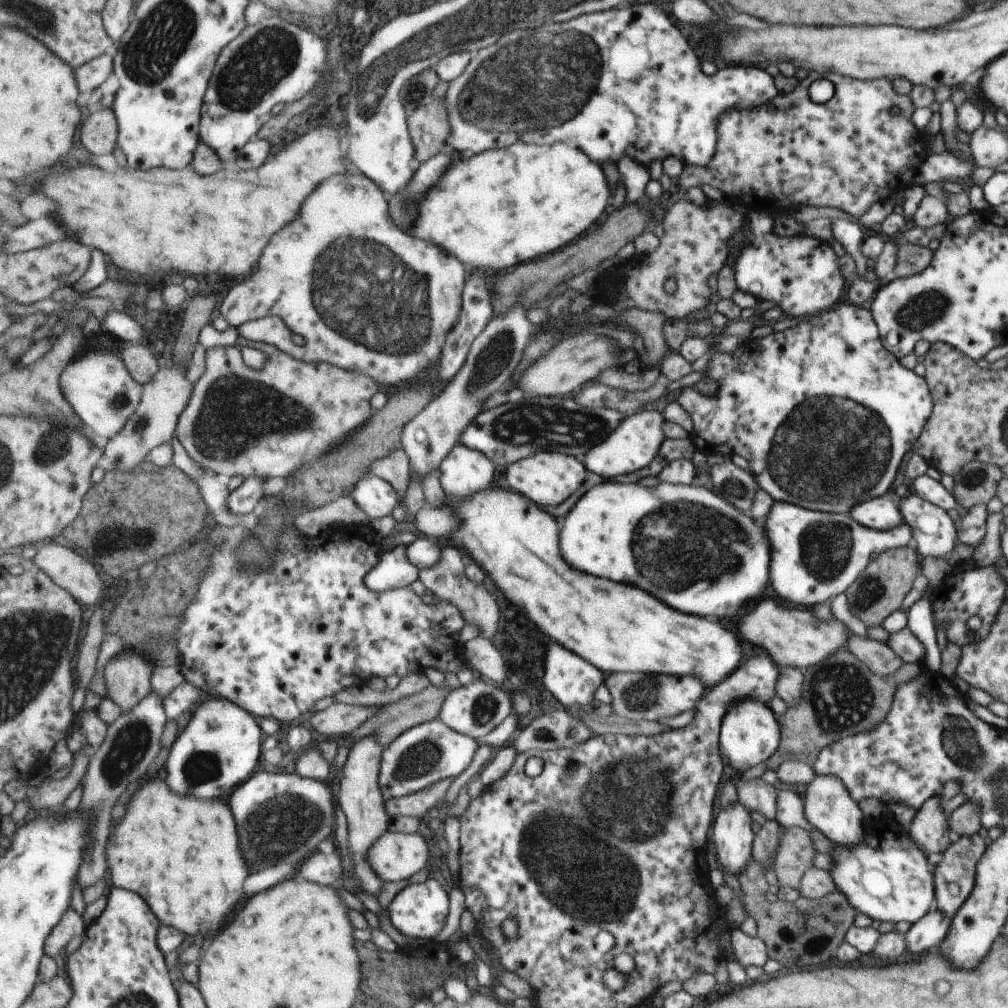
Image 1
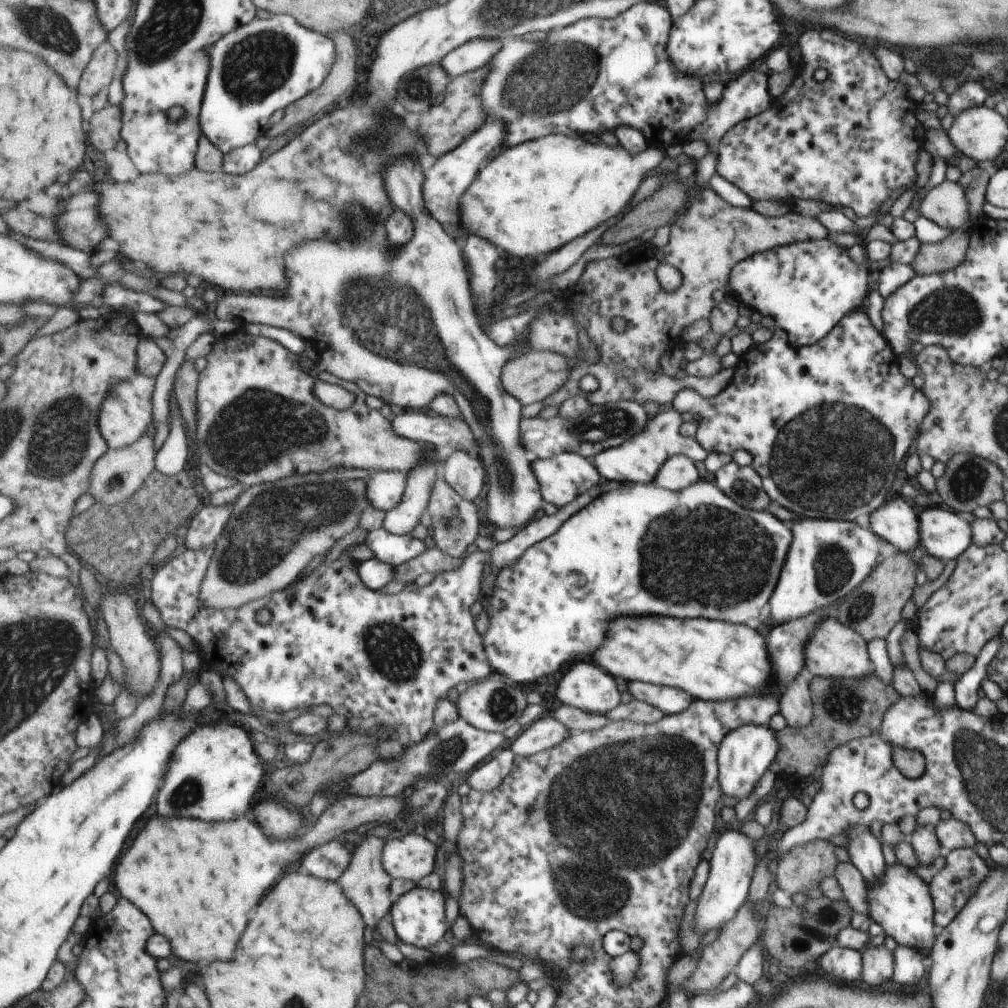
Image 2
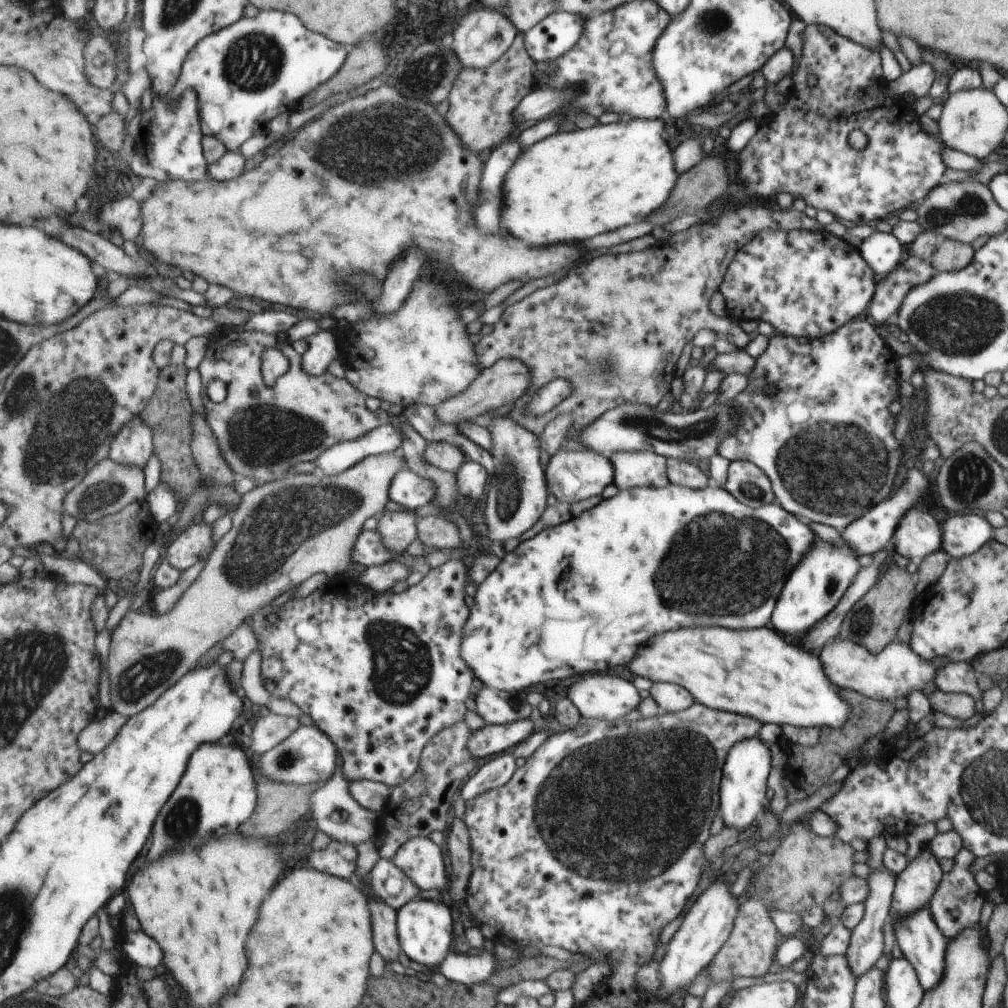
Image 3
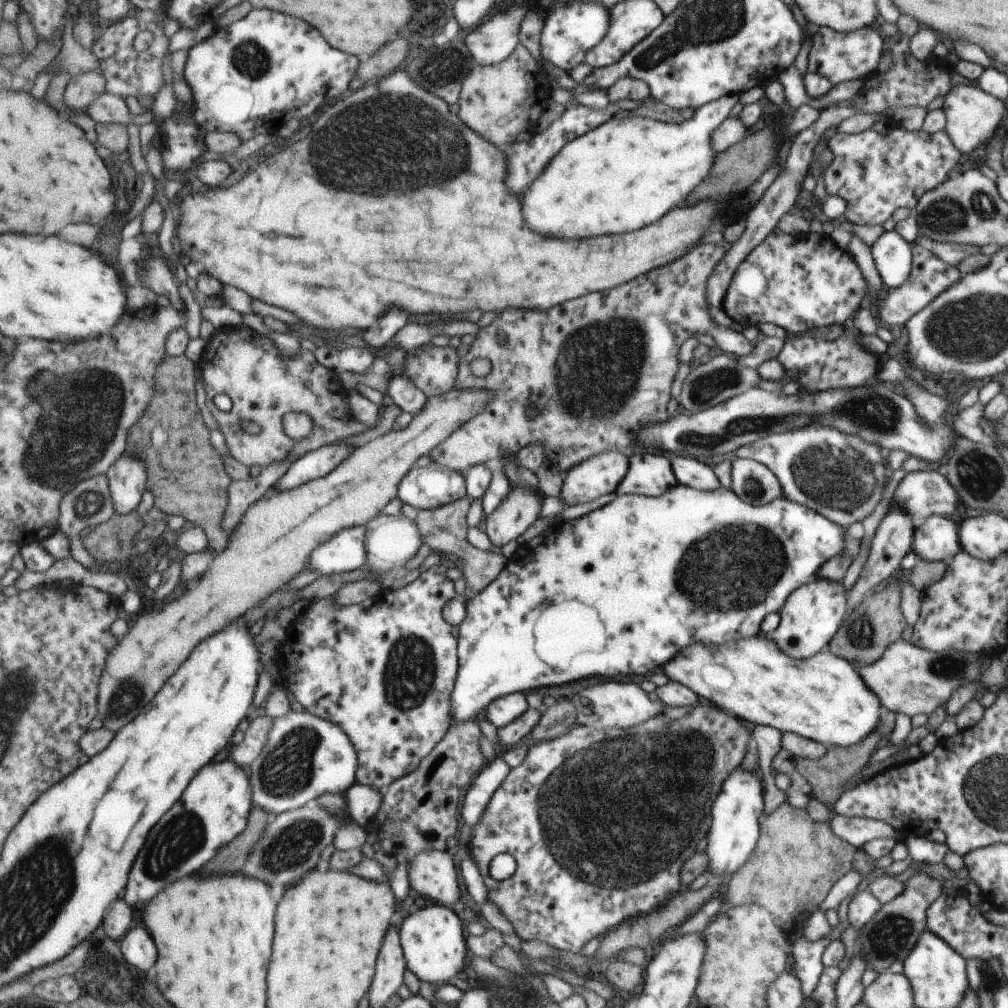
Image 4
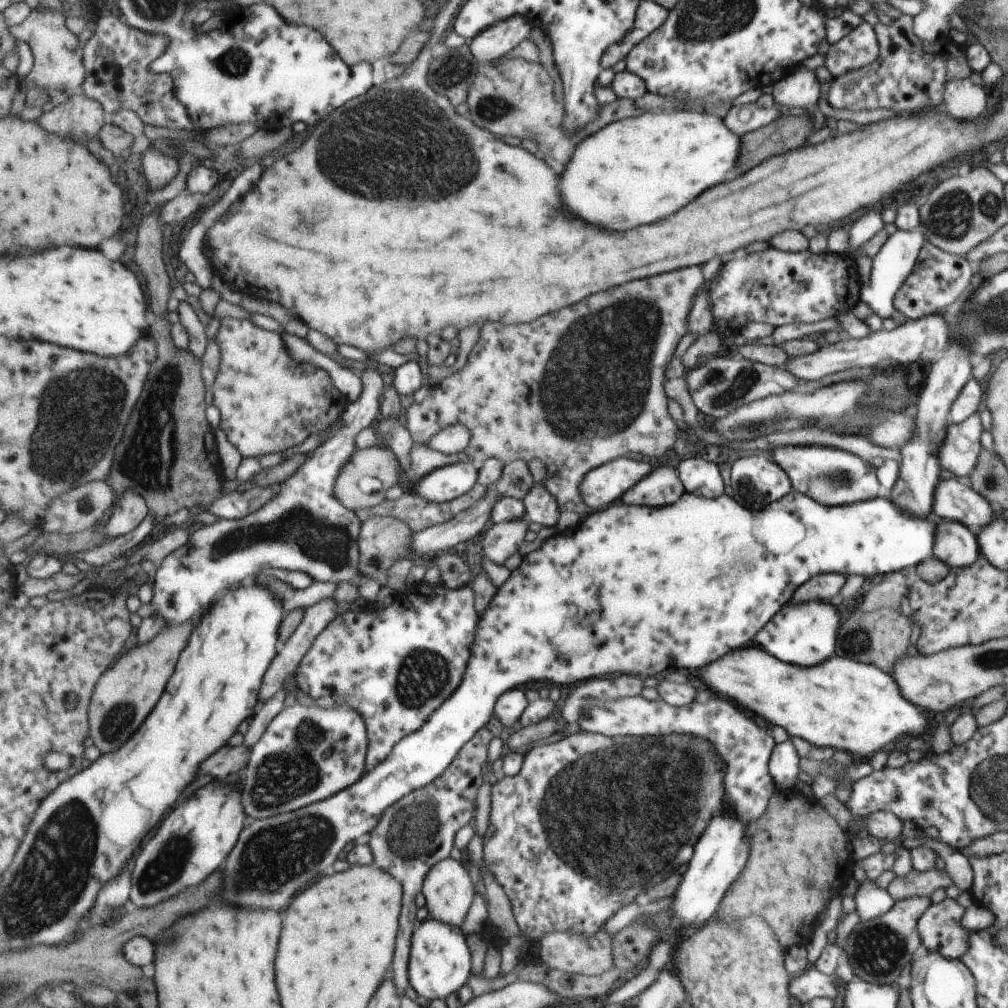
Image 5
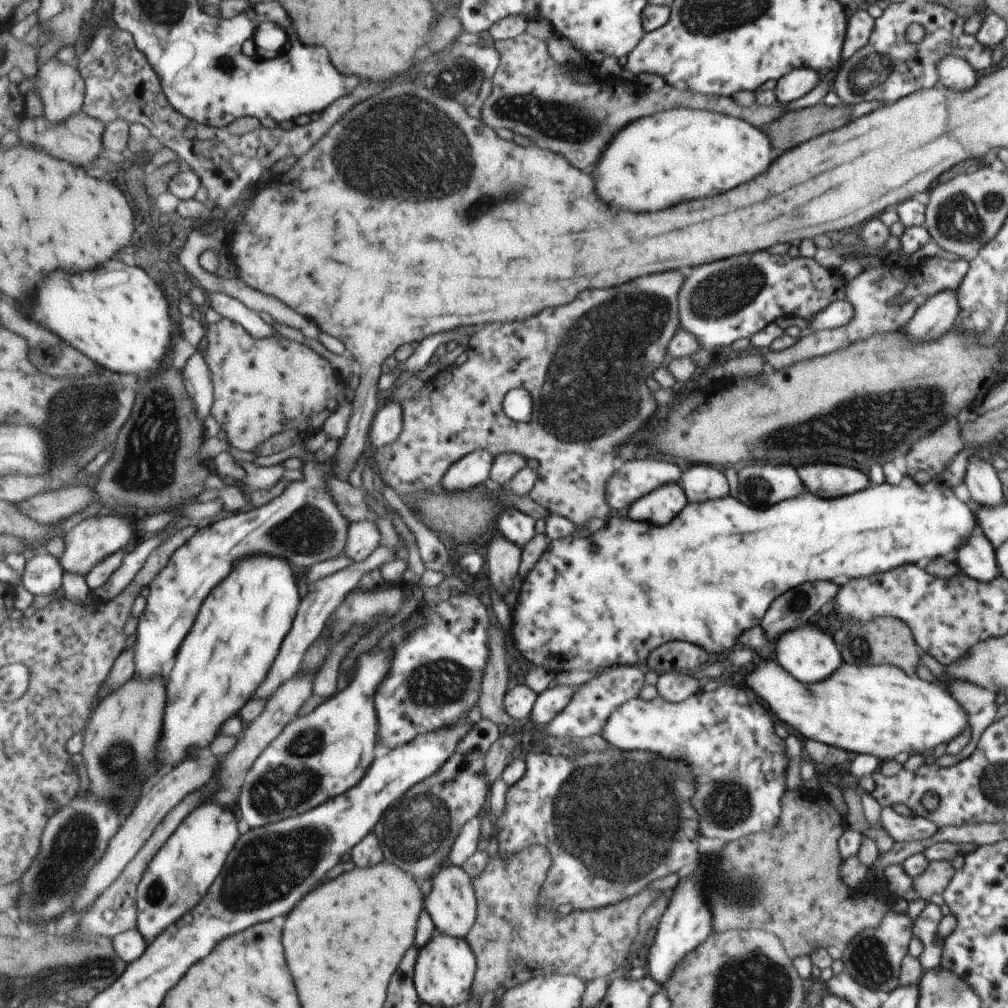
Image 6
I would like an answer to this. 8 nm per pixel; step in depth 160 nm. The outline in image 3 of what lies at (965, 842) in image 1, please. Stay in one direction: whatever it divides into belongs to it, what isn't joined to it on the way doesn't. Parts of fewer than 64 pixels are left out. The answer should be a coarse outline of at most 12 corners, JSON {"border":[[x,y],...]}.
{"border":[[959,849],[927,902],[947,940],[977,925],[985,891]]}

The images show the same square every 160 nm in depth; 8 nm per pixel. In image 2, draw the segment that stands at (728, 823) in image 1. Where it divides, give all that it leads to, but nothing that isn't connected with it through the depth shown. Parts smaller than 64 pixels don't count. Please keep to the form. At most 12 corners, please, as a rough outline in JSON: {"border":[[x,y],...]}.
{"border":[[731,827],[718,835],[697,898],[702,936],[748,896],[752,840]]}

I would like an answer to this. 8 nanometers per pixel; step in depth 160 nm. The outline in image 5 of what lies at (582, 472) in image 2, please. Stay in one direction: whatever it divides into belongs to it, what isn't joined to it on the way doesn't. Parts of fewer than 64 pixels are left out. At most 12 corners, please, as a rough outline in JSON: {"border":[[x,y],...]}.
{"border":[[610,457],[584,474],[578,491],[591,510],[619,500],[649,464]]}

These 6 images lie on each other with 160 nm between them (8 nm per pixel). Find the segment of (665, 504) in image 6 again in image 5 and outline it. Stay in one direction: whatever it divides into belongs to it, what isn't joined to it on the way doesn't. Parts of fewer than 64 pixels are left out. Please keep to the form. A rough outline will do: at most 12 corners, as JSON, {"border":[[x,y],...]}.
{"border":[[655,466],[627,490],[629,504],[665,506],[684,493],[671,466]]}

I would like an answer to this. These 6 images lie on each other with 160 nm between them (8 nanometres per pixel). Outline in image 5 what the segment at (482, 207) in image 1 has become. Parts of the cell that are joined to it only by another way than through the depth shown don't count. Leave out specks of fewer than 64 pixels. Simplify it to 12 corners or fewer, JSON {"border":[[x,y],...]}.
{"border":[[698,109],[583,138],[571,216],[623,232],[731,176],[740,137]]}

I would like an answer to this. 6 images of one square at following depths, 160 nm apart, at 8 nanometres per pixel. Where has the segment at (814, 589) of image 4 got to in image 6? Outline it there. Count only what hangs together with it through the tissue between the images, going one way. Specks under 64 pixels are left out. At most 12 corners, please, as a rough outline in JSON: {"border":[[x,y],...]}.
{"border":[[759,626],[741,638],[749,648],[773,648],[777,662],[817,682],[839,664],[833,638],[800,626],[768,641]]}

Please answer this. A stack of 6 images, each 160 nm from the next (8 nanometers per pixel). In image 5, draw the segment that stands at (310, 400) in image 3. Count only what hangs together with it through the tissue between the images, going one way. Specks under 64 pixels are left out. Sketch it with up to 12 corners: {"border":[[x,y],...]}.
{"border":[[227,317],[219,427],[244,457],[297,450],[342,416],[332,375]]}

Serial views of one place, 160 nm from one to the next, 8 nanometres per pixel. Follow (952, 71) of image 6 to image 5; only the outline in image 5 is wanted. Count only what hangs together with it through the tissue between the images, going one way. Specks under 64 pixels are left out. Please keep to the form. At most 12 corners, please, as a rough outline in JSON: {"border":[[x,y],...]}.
{"border":[[949,78],[942,104],[951,118],[979,120],[987,106],[981,86]]}

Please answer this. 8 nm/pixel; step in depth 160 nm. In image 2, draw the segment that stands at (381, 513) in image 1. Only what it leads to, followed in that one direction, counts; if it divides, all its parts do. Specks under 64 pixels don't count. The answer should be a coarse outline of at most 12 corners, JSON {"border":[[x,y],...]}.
{"border":[[375,471],[366,490],[372,507],[389,512],[405,499],[407,477]]}

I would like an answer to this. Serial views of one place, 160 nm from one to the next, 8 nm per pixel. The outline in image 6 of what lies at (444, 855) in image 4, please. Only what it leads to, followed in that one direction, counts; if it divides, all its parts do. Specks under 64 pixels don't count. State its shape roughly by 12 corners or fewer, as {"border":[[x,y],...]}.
{"border":[[447,863],[424,903],[435,930],[466,938],[478,917],[472,876]]}

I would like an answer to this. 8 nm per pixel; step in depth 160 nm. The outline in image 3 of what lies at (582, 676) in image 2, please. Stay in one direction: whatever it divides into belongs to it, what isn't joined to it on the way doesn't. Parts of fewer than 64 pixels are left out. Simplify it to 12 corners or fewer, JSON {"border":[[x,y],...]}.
{"border":[[587,674],[567,690],[584,719],[616,724],[639,702],[611,674]]}

